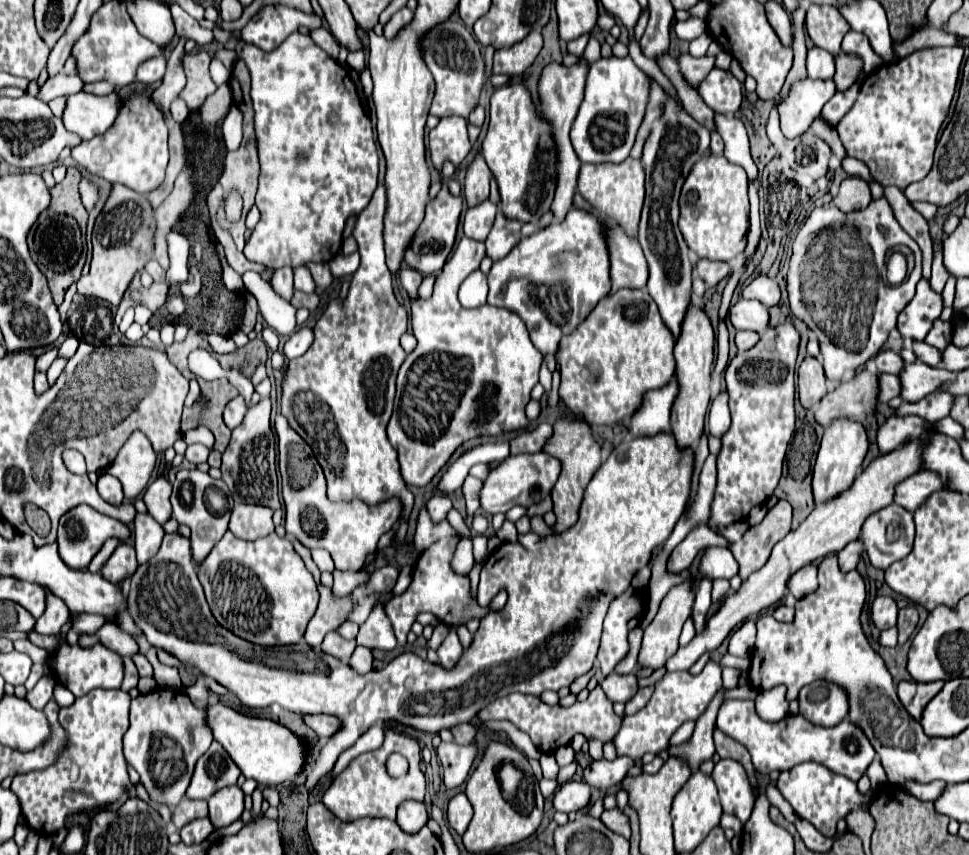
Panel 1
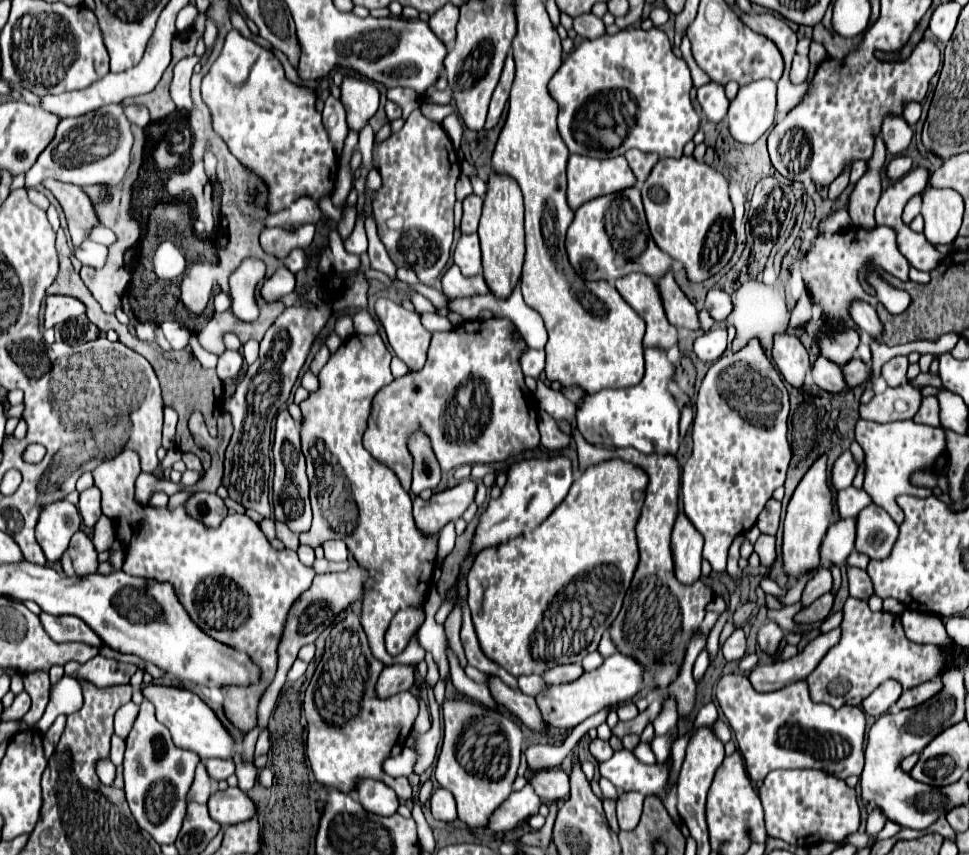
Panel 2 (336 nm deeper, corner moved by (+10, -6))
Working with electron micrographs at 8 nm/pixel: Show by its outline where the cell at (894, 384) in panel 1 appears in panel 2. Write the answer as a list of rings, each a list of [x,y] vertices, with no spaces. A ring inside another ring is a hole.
[[[827,356],[817,358],[817,362],[811,368],[811,378],[819,388],[823,388],[827,392],[833,392],[833,394],[849,390],[847,382],[845,382],[843,368],[839,364],[831,362]]]

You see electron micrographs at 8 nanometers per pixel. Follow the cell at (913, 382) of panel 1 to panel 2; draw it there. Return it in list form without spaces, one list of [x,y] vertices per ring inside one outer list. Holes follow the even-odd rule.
[[[853,358],[849,364],[845,364],[843,372],[851,388],[861,386],[861,384],[867,384],[867,386],[871,384],[871,370],[867,368],[867,364],[861,358]]]

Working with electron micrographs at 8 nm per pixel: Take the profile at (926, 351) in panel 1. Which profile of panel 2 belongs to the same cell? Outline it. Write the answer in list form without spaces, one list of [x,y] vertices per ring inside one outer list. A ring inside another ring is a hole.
[[[853,302],[851,304],[851,318],[855,320],[855,324],[867,332],[871,338],[881,342],[883,336],[883,324],[875,312],[873,306],[869,306],[867,302]]]

